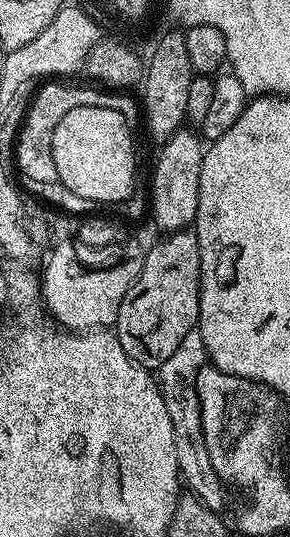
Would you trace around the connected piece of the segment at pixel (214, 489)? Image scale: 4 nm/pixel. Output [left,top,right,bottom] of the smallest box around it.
[157,328,228,514]

